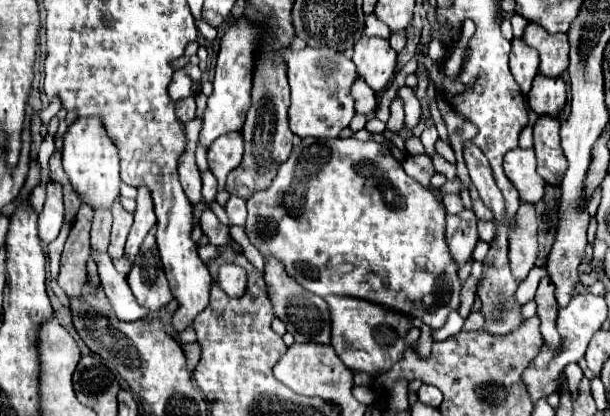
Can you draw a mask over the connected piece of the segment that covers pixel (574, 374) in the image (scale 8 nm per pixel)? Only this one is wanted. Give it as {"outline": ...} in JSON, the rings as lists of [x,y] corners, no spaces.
{"outline":[[[568,364],[564,368],[564,374],[568,378],[568,386],[570,386],[570,392],[572,392],[572,398],[576,398],[576,392],[578,392],[578,384],[582,380],[582,368],[578,364]]]}

